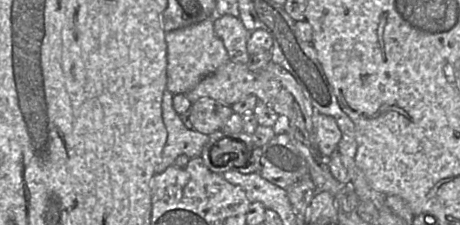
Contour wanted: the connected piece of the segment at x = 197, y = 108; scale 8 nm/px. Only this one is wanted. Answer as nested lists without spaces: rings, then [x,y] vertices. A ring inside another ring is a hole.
[[[200,98],[190,107],[190,121],[194,130],[210,135],[220,130],[233,113],[231,106],[211,98]]]

